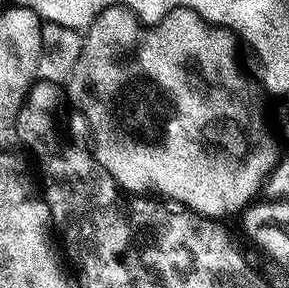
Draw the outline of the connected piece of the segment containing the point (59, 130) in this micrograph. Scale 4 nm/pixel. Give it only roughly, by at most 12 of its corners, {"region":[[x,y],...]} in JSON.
{"region":[[40,79],[16,116],[45,190],[108,173],[64,134],[65,90]]}

